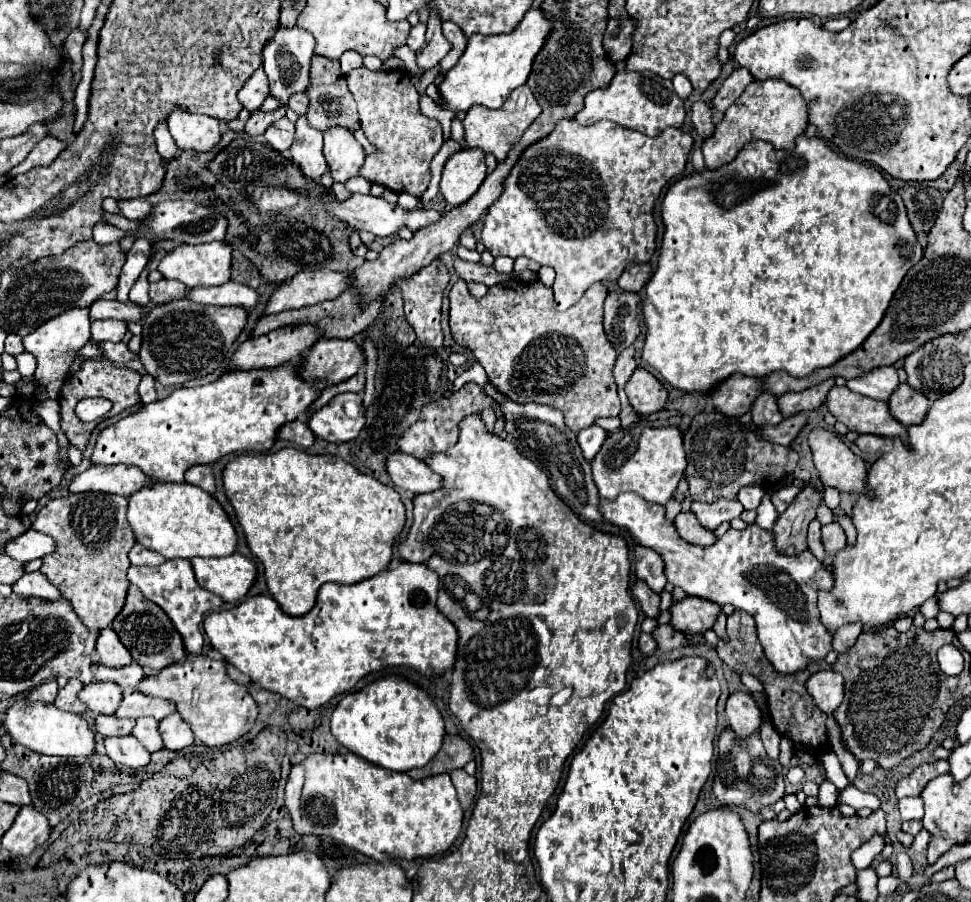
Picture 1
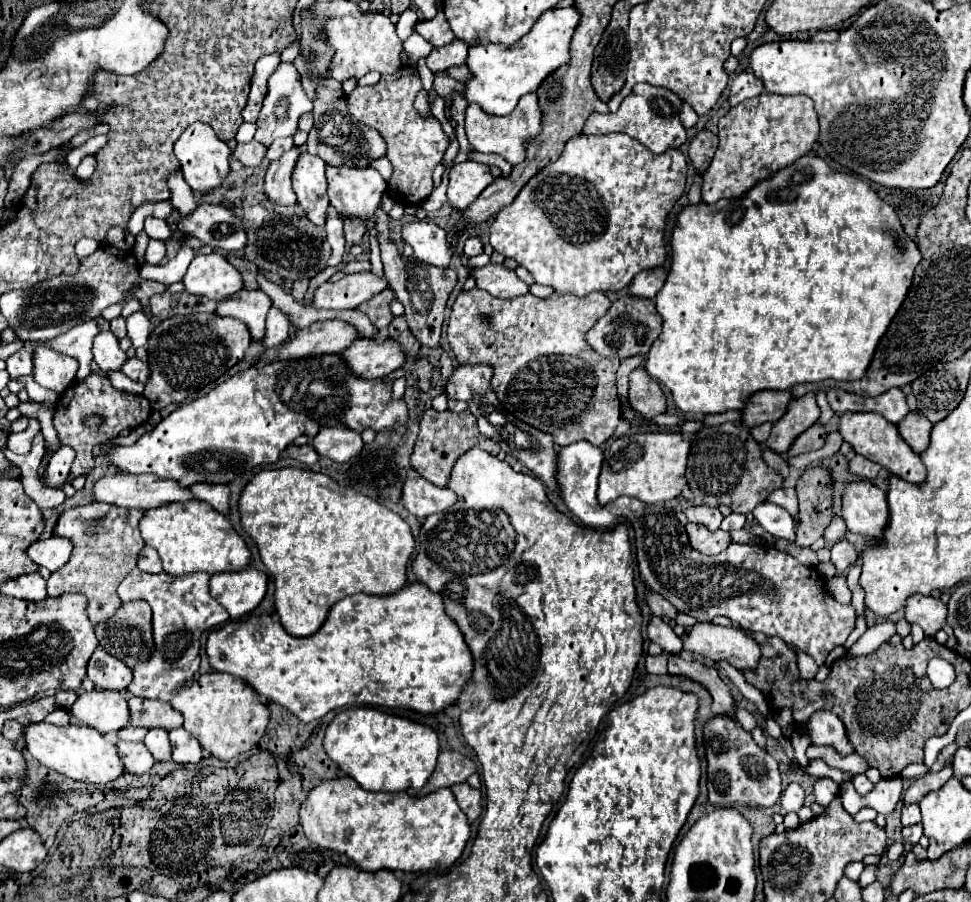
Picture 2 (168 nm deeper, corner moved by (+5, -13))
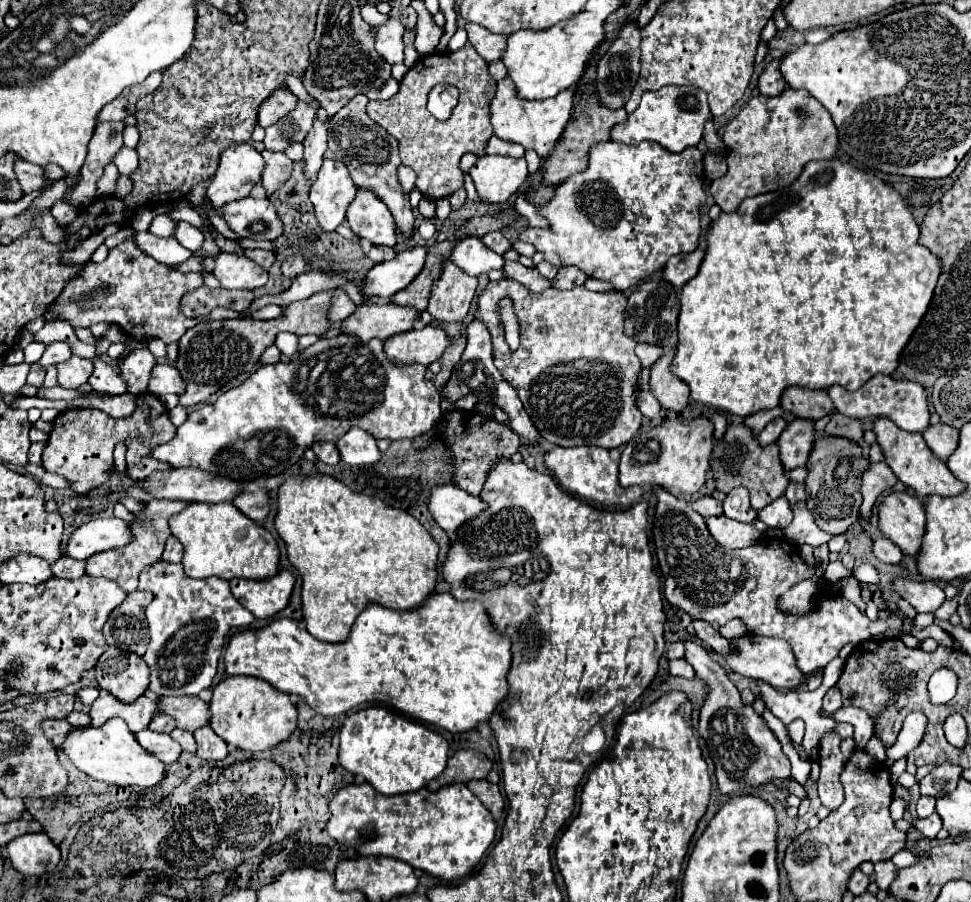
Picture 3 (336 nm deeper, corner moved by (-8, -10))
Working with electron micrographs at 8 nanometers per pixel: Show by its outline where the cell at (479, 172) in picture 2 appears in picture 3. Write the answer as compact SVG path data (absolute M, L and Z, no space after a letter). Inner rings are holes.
M483 156L471 166L469 176L483 202L505 204L525 184L529 172L525 158Z

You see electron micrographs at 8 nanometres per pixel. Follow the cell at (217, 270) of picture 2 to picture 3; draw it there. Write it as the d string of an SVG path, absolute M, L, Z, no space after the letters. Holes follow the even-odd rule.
M219 252L215 256L217 264L213 270L213 276L219 278L223 288L229 290L237 290L237 288L245 288L245 290L255 290L267 284L267 270L261 268L257 262L249 260L245 254L225 254Z

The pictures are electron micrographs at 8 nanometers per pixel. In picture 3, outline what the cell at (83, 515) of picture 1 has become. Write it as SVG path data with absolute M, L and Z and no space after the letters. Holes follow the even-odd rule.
M151 500L145 508L145 512L135 514L137 522L131 524L135 540L129 546L123 546L117 550L107 550L107 552L101 552L101 554L95 554L93 558L89 558L87 560L87 574L111 578L111 580L119 582L123 586L123 590L127 590L127 592L137 590L137 576L143 570L143 566L157 562L165 550L165 540L171 536L169 518L179 514L189 504L191 502L183 502L183 500Z

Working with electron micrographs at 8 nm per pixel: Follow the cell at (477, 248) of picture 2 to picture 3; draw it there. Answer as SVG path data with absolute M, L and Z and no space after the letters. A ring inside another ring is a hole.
M491 232L489 236L485 236L481 240L485 242L485 246L489 246L497 254L505 254L507 250L511 250L511 242L501 232Z

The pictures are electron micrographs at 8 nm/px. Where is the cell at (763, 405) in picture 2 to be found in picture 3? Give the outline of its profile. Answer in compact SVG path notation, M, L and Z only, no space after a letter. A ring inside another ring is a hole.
M793 386L785 390L781 398L781 408L793 412L797 418L819 420L823 416L829 416L835 410L835 404L831 402L827 390L809 390Z

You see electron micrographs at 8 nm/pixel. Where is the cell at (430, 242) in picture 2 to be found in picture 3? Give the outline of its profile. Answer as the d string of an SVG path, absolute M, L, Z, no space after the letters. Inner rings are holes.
M465 238L457 242L451 254L451 262L471 276L487 274L489 270L503 270L505 266L503 256L487 248L479 238Z

